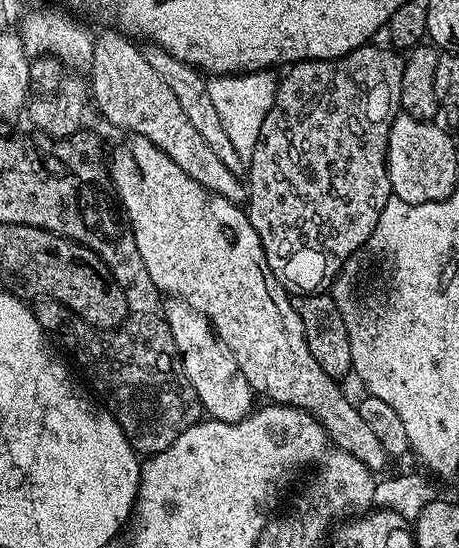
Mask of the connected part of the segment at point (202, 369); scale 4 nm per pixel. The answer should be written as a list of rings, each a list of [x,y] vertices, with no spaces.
[[[173,301],[164,308],[165,320],[171,329],[173,344],[181,370],[185,372],[187,381],[195,389],[201,402],[201,410],[210,419],[237,423],[255,410],[255,392],[243,377],[243,369],[239,369],[239,361],[231,357],[231,349],[221,343],[221,339],[213,331],[213,326],[199,313],[199,309],[191,309],[191,305]]]

